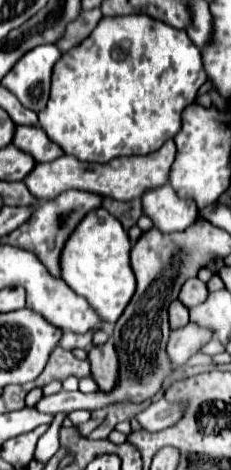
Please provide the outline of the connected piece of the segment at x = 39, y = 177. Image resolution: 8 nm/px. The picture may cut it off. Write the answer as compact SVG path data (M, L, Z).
M167 140L157 152L151 152L147 156L121 156L107 164L81 162L73 156L63 154L53 162L35 162L33 170L25 176L23 182L27 184L29 192L33 192L37 200L53 200L55 196L71 188L97 192L101 196L113 196L117 200L133 200L133 198L141 198L141 192L149 188L157 188L167 182L167 174L173 164L173 156L175 156L173 140Z

